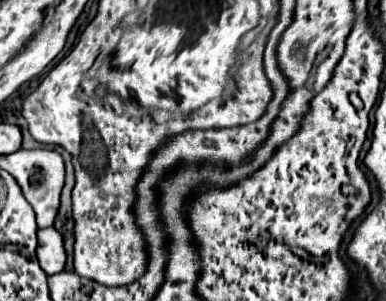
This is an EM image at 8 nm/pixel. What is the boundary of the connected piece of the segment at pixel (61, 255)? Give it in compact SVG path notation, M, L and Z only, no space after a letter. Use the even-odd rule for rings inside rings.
M55 227L39 229L39 247L37 247L37 259L41 263L41 269L47 275L61 273L65 269L67 253L63 247L63 237L55 231Z

